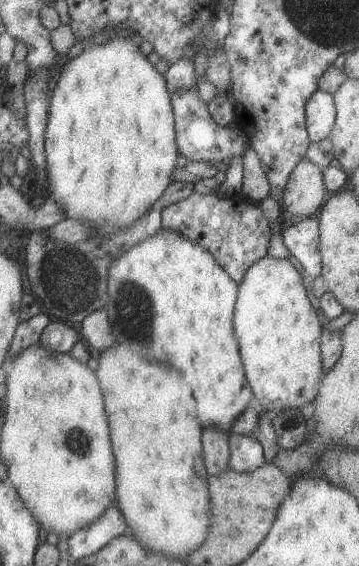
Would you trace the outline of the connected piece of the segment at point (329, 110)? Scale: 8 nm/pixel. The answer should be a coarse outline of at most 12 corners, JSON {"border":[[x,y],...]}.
{"border":[[323,90],[306,103],[311,142],[329,138],[336,120],[334,96]]}

